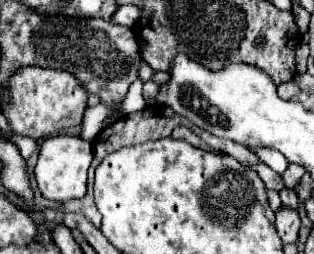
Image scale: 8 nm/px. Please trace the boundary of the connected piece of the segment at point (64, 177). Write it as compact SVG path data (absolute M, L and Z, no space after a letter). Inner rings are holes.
M49 136L41 144L39 160L35 166L35 180L37 188L43 198L51 202L67 202L73 198L83 198L87 192L87 170L93 160L93 144L85 142L83 138L77 136Z

